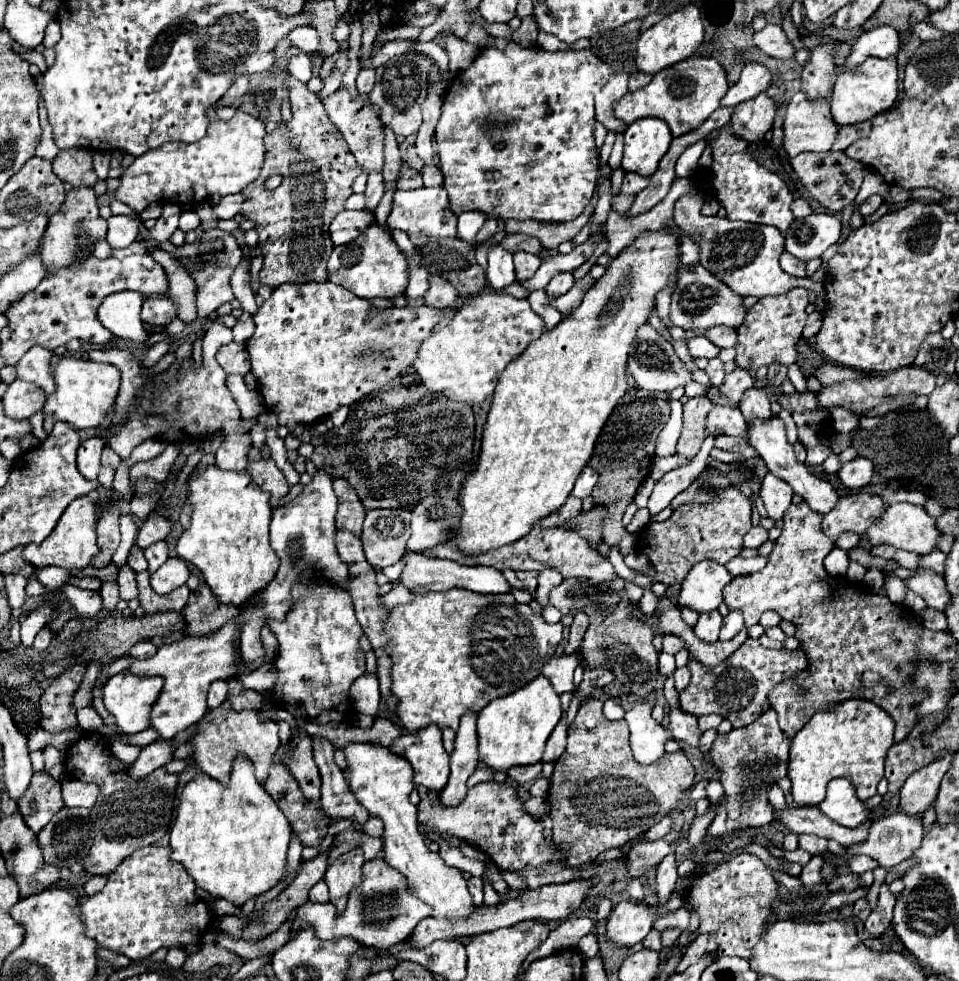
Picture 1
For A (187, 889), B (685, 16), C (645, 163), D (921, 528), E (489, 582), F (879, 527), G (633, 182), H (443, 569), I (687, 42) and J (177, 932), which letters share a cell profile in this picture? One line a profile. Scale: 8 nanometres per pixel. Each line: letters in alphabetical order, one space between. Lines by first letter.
A J
B I
C
D F
E H
G

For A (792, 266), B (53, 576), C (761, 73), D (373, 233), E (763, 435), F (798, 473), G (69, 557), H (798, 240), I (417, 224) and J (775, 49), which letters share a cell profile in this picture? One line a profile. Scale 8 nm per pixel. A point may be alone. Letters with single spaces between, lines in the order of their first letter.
A
B
C
D
E F
G
H
I
J

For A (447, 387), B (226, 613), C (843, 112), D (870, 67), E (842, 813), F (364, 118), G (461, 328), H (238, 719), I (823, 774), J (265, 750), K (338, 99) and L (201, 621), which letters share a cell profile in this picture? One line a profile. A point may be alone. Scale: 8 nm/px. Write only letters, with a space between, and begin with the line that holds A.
A G
B L
C D
E
F K
H J
I

